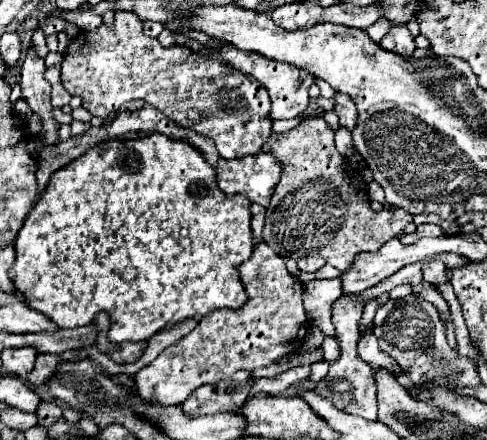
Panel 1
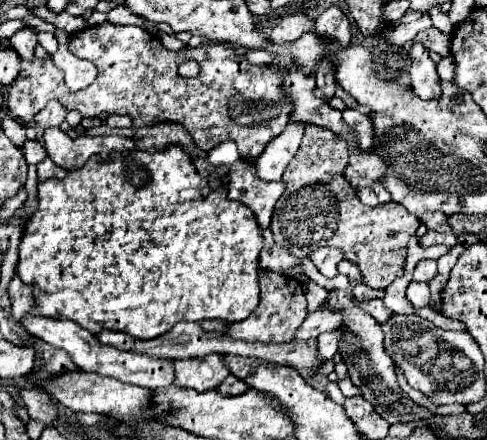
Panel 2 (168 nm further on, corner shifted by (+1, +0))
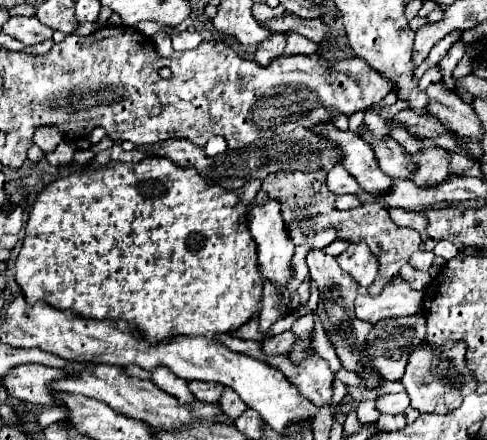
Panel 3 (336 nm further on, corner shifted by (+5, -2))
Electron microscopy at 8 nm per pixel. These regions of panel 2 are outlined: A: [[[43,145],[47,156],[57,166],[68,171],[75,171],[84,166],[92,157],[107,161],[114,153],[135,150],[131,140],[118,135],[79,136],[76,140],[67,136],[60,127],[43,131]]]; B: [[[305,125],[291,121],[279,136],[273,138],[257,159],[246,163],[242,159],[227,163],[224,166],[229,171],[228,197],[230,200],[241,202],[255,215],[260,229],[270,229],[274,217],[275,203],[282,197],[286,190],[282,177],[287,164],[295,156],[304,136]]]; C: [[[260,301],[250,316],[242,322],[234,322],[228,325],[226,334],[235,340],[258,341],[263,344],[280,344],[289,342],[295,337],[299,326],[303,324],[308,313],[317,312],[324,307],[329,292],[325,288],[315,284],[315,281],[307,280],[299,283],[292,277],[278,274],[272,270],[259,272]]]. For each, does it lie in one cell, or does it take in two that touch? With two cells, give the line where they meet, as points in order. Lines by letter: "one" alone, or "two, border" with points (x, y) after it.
A: one
B: two, border (253, 162), (255, 173), (259, 177), (266, 180), (281, 181)
C: two, border (302, 283), (301, 290), (305, 296), (305, 306), (308, 312)

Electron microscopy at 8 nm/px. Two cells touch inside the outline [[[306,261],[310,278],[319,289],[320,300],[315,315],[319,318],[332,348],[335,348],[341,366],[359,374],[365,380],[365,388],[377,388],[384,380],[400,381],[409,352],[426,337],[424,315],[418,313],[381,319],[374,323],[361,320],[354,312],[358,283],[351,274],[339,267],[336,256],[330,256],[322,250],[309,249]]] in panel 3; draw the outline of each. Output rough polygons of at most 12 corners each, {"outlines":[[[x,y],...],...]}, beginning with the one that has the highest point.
{"outlines":[[[309,249],[319,318],[341,366],[365,388],[384,378],[354,312],[358,283],[336,256]],[[423,314],[381,319],[369,333],[374,368],[400,381]]]}

